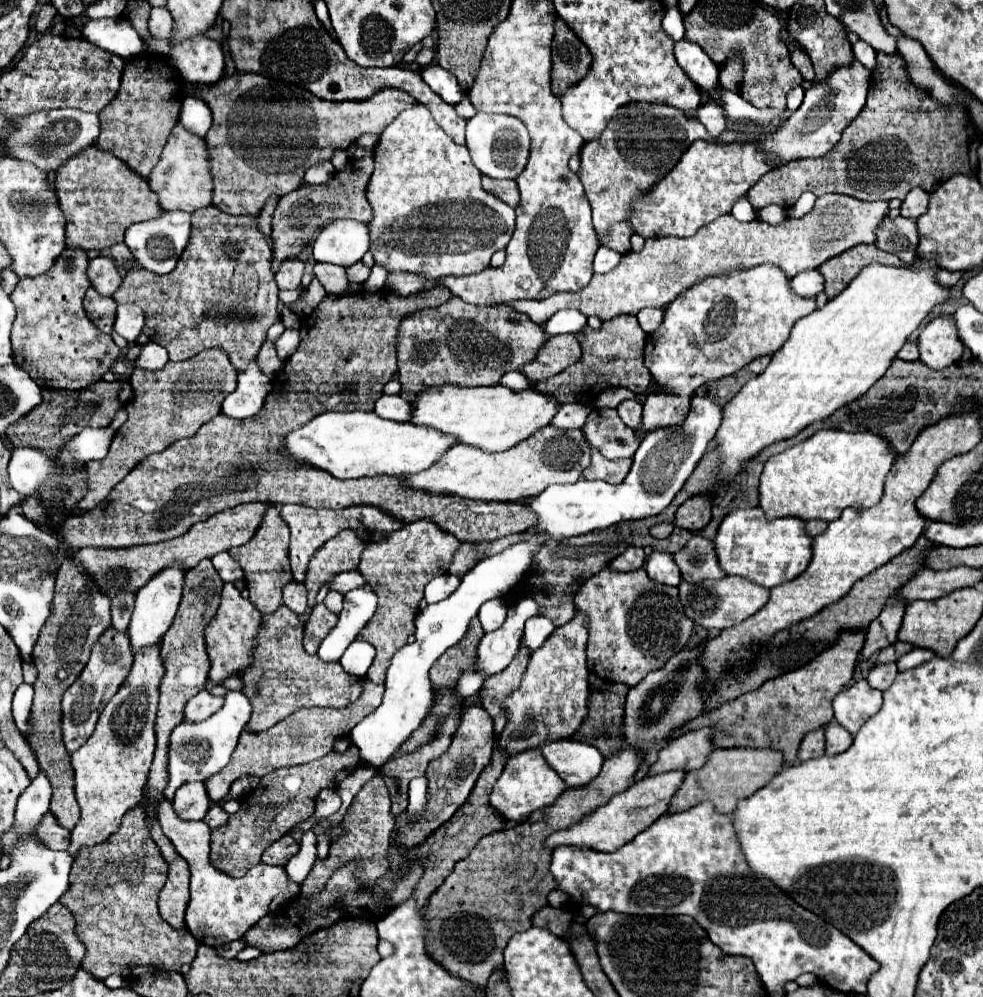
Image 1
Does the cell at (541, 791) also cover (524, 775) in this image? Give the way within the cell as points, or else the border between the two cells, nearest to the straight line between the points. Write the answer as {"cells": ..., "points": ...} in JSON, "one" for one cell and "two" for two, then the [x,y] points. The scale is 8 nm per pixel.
{"cells":"one","points":[[539,793]]}

